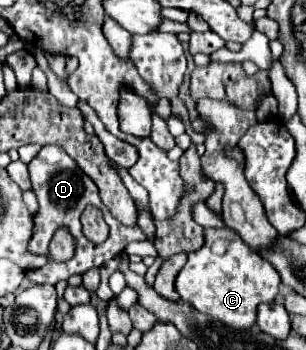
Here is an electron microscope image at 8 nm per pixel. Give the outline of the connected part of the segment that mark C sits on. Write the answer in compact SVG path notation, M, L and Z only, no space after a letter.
M229 227L205 229L203 247L189 253L189 259L187 259L185 267L179 271L177 281L175 281L175 289L181 297L181 301L191 303L199 313L209 315L211 319L217 319L223 325L233 327L233 329L249 329L255 323L257 305L259 303L271 303L275 299L275 295L279 293L279 285L281 285L281 277L277 275L273 265L267 259L263 259L259 253L249 249L245 245L245 241Z

